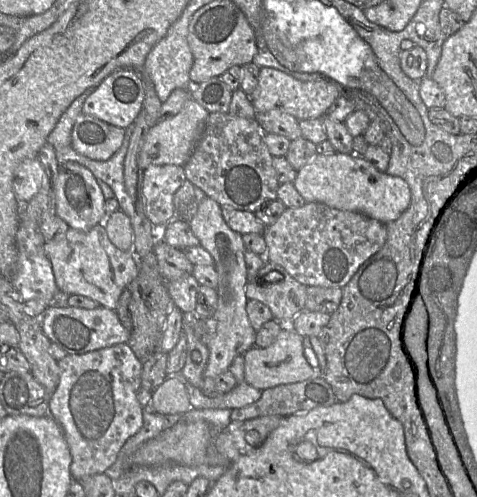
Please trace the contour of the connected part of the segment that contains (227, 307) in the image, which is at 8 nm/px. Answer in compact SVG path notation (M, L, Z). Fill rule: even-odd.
M206 196L198 204L195 215L188 223L193 234L198 238L200 246L212 256L213 266L218 275L216 288L217 307L209 318L195 323L195 332L209 349L204 377L214 379L229 370L235 357L243 356L246 351L256 346L256 331L251 325L246 312L248 302L245 292L248 282L245 263L246 247L242 235L228 226L222 216L221 205L212 198Z

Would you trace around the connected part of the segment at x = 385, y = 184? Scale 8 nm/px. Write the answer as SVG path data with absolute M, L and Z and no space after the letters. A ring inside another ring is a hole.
M317 154L297 171L293 185L306 203L321 203L338 210L357 212L383 224L397 220L411 200L410 189L402 178L378 171L355 154Z

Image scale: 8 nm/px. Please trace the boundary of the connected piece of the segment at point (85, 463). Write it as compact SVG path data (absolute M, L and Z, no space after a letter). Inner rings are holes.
M121 343L85 354L67 354L58 365L60 381L49 397L49 414L64 432L72 457L70 472L73 481L93 474L110 473L115 469L124 443L143 426L143 407L137 396L142 387L143 361L136 357L128 344Z

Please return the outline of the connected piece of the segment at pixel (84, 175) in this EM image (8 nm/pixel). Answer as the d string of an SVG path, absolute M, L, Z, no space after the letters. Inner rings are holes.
M76 162L61 164L53 181L56 216L63 219L71 228L89 231L105 220L105 197L97 183L97 178L86 167Z

